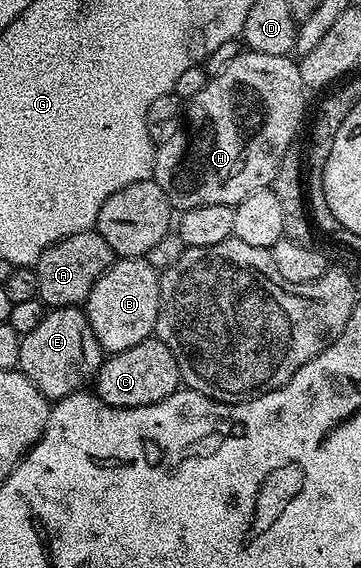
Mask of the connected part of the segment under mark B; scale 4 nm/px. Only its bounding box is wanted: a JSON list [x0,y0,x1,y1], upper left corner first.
[82,258,160,355]

